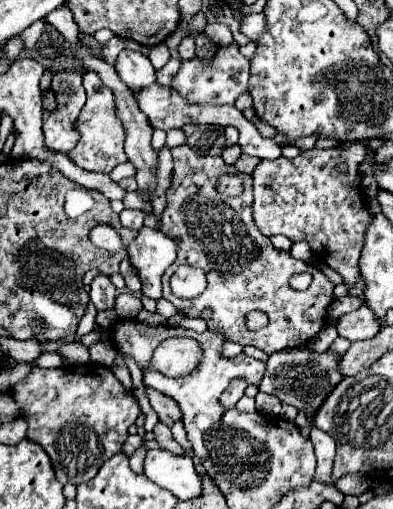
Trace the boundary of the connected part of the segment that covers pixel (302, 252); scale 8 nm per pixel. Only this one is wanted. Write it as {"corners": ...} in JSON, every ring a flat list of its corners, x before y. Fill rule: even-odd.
{"corners":[[295,242,293,248,291,248,291,254,295,258,305,260,305,262,311,262,311,258,313,258,313,250,311,250,311,246,307,242]]}

